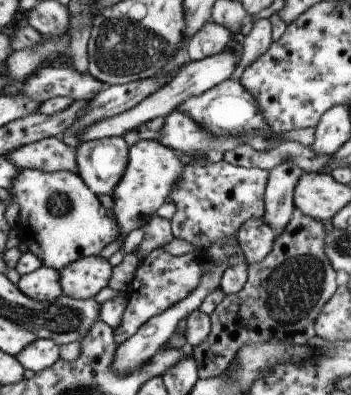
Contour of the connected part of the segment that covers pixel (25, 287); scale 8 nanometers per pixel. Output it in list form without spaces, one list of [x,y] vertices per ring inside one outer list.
[[[43,265],[37,270],[20,276],[17,290],[34,301],[52,302],[62,295],[59,272]]]

